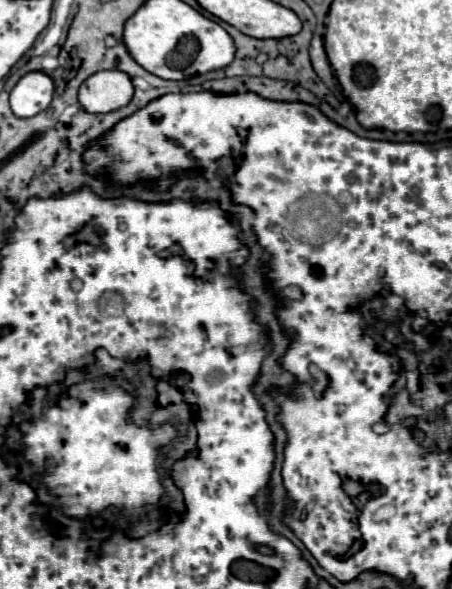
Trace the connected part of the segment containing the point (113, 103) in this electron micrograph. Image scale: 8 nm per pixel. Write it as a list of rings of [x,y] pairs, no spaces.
[[[103,70],[89,76],[79,88],[79,104],[93,114],[113,112],[133,98],[133,82],[121,70]]]

